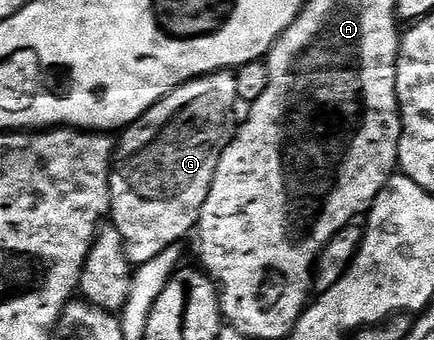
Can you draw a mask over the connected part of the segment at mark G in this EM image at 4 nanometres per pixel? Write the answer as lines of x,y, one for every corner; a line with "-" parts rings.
216,71
200,79
191,79
158,101
138,121
119,132
116,154
112,156
110,173
111,226
122,233
122,245
133,268
146,261
154,261
158,253
177,246
188,234
197,230
202,205
210,197
210,185
218,169
218,161
226,145
236,133
234,105
236,104
236,77
232,71

